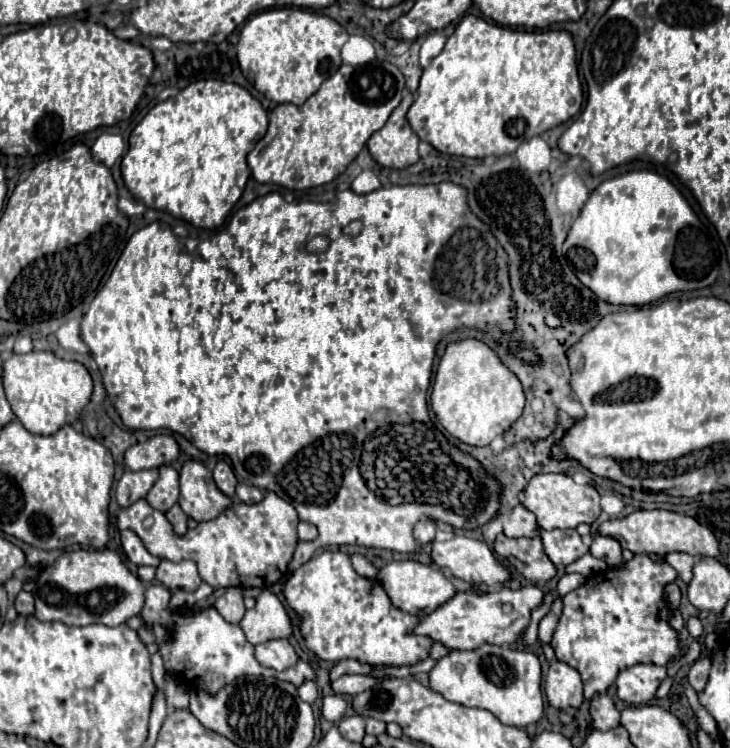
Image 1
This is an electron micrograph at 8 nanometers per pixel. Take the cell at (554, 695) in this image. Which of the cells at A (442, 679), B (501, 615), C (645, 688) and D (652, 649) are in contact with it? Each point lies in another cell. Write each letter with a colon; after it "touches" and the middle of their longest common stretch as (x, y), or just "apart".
A: touches (543, 691)
B: apart
C: apart
D: touches (577, 672)

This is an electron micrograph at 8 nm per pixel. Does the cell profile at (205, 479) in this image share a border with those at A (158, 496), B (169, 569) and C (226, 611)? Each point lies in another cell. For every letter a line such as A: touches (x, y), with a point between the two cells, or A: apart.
A: touches (178, 485)
B: apart
C: apart

